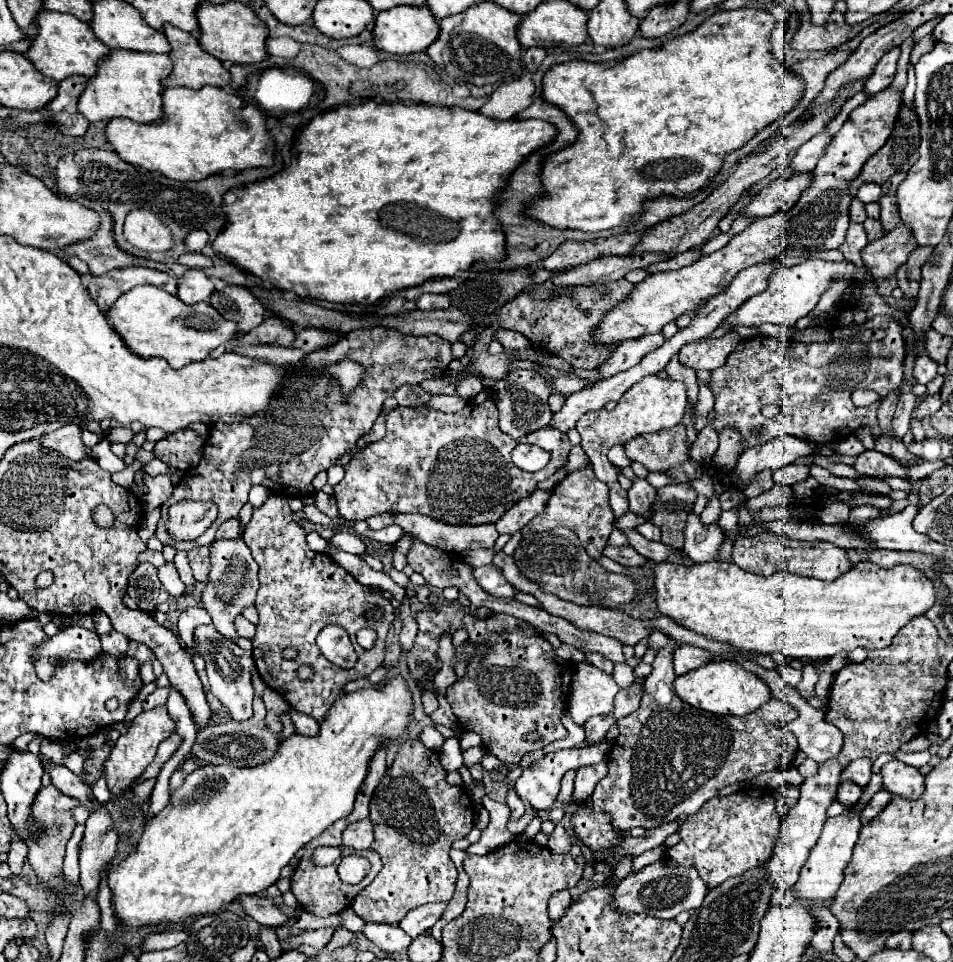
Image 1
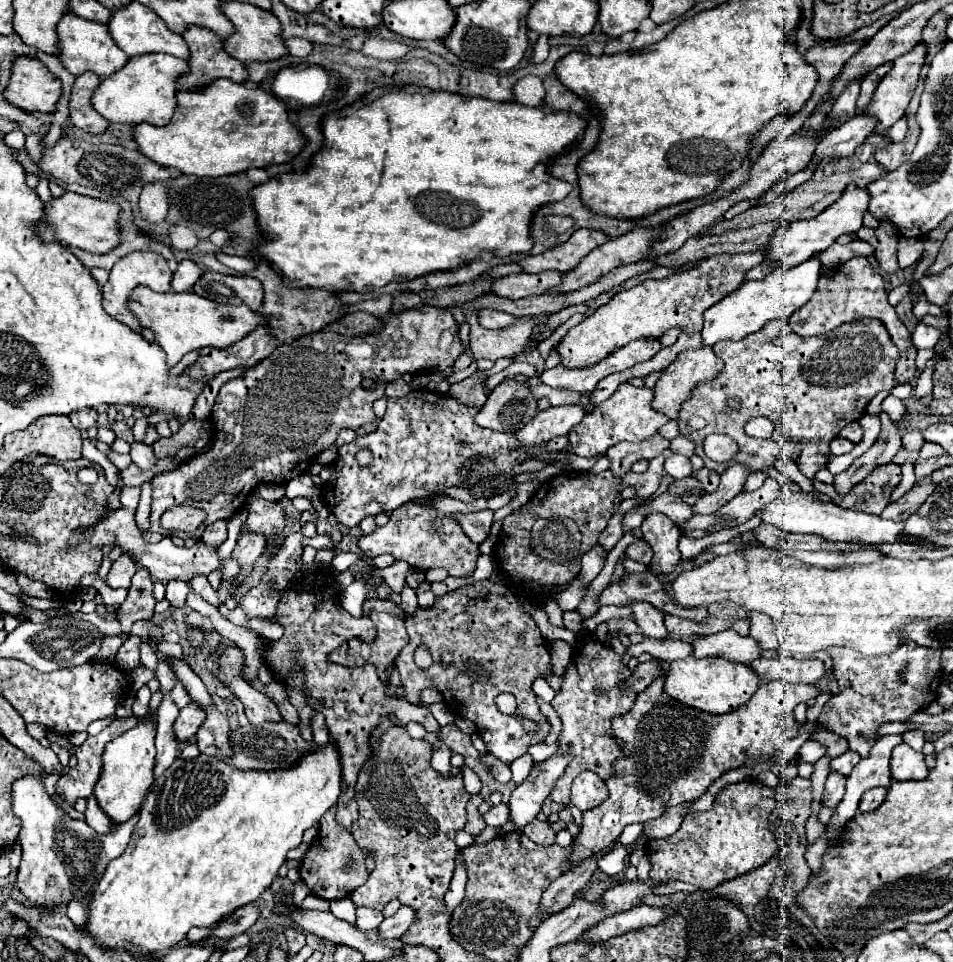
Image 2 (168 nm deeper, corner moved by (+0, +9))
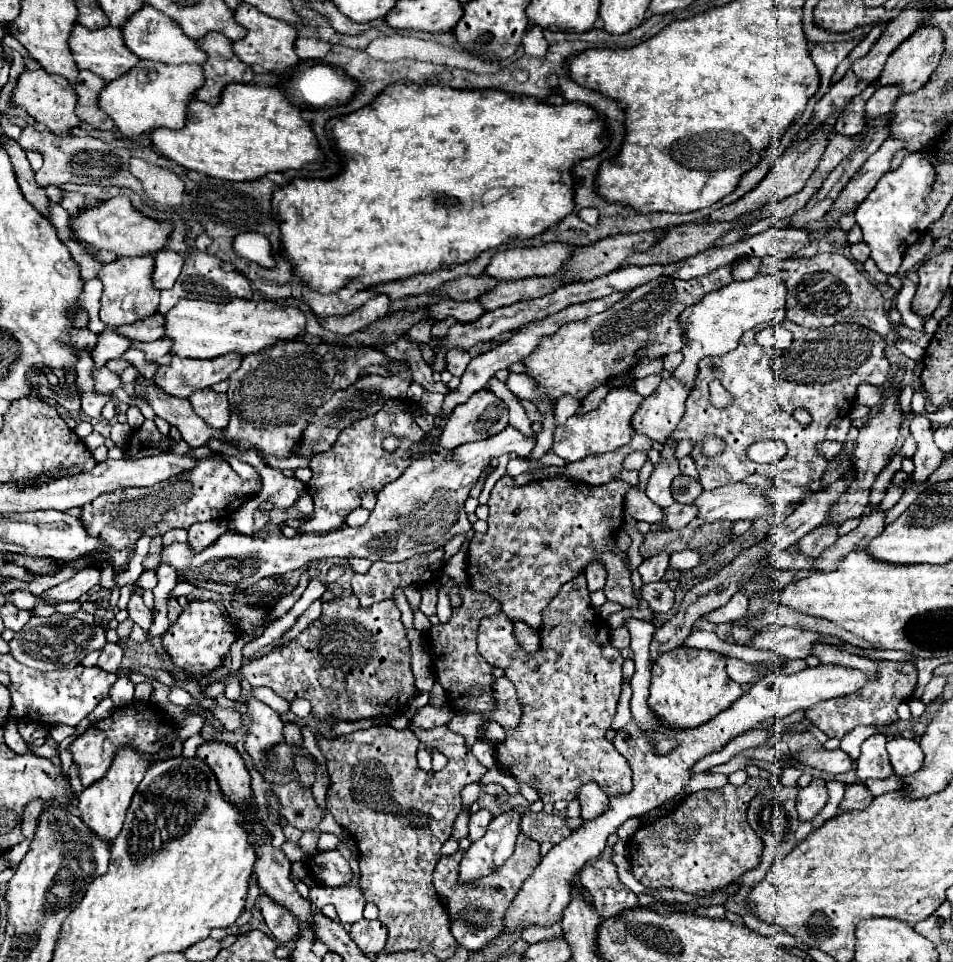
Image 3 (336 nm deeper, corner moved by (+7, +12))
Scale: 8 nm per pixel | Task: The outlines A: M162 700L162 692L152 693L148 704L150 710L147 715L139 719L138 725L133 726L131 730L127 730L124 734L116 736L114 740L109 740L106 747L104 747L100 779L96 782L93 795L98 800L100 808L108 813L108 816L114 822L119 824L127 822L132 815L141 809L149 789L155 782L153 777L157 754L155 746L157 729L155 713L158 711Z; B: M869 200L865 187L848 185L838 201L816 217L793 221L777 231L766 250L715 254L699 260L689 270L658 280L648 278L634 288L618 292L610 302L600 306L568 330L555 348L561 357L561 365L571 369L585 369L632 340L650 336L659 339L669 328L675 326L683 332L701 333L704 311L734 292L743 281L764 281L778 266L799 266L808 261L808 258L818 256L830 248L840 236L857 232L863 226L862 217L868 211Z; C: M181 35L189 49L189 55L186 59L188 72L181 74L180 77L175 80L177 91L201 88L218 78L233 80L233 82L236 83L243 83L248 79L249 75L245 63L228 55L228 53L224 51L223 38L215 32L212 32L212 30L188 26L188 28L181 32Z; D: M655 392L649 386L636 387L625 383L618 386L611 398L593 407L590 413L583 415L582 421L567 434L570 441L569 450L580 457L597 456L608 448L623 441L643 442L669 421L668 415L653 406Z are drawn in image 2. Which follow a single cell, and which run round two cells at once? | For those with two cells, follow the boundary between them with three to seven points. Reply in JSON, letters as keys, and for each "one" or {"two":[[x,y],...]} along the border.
{"A":"one","B":{"two":[[766,250],[764,252],[765,258],[744,275],[744,280]]},"C":"one","D":"one"}

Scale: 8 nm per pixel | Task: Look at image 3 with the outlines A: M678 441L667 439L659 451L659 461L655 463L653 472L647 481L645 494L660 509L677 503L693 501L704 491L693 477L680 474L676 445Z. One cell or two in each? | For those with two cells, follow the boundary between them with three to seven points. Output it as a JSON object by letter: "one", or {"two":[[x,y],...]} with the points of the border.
{"A":{"two":[[679,474],[670,482],[670,492],[674,501]]}}

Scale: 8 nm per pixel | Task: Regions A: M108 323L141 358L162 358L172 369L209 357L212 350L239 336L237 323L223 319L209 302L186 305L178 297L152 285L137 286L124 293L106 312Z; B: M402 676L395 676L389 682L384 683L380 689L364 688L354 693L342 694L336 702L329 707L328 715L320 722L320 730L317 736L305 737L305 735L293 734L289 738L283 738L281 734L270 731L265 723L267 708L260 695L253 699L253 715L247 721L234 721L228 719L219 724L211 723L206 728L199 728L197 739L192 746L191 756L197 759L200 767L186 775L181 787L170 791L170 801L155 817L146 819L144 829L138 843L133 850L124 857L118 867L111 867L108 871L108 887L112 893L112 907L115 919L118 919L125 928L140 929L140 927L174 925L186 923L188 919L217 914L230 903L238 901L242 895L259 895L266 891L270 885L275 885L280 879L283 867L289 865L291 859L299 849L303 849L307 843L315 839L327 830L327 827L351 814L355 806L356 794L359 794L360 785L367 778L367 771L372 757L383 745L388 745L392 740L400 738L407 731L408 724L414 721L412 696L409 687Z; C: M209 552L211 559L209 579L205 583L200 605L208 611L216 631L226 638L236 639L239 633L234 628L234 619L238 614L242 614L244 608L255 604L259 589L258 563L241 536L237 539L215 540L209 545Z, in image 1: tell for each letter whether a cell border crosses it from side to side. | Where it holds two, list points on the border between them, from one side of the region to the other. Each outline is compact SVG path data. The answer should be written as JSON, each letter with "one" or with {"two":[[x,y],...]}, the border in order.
{"A":"one","B":{"two":[[283,738],[269,759],[254,766],[239,767],[230,764],[200,763]]},"C":"one"}

